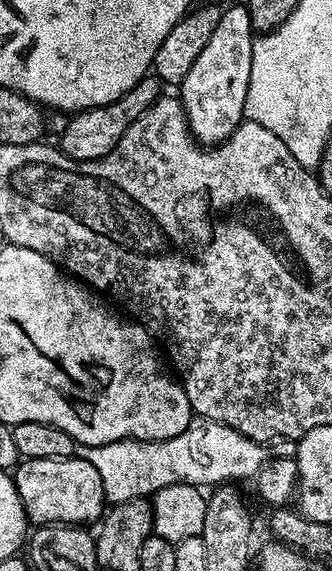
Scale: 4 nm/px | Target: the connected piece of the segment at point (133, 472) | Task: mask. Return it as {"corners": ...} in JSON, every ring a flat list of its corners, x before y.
{"corners":[[193,415,191,422,174,438,165,440,119,440,93,448,81,447,78,455,102,477,104,499,109,505,142,500,175,484,219,486,229,482,251,481,270,459,269,449,246,438,222,422]]}

